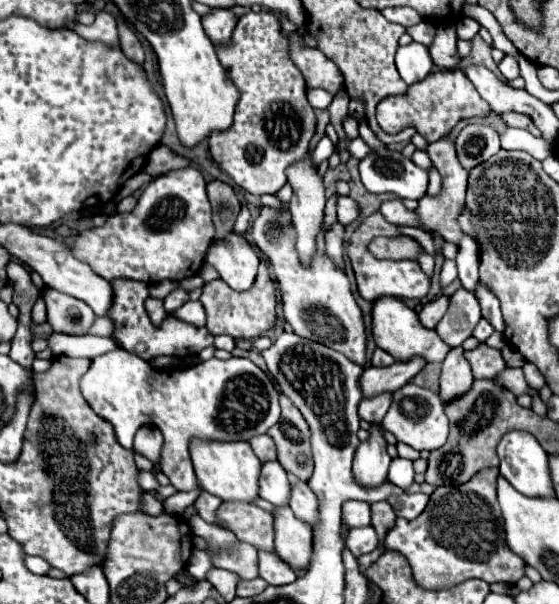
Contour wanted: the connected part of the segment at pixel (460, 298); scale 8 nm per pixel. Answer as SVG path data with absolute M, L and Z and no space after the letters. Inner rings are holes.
M458 289L450 295L448 311L436 325L436 333L446 345L458 347L472 335L472 329L480 319L482 315L476 297L464 289Z

